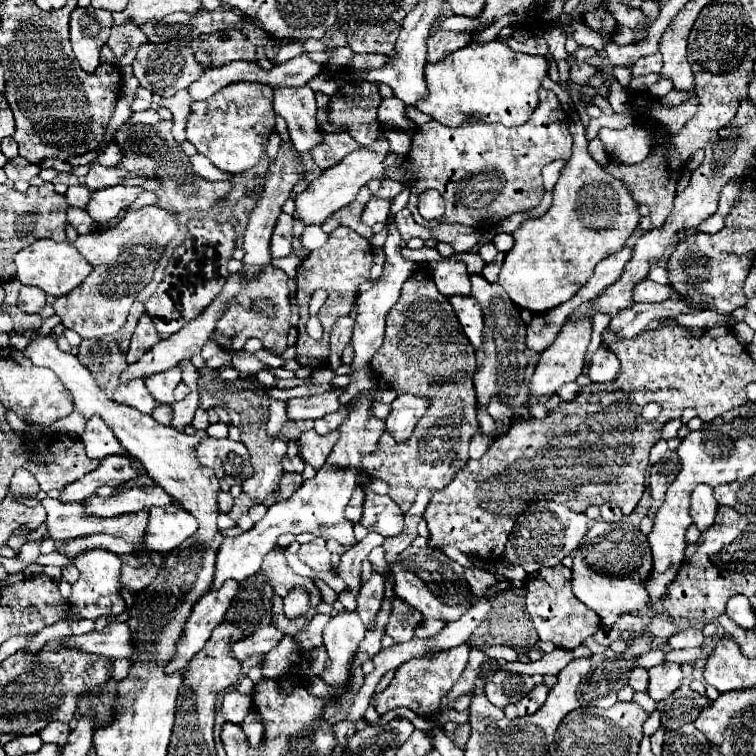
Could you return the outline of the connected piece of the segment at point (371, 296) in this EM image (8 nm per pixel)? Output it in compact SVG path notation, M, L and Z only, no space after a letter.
M396 224L390 226L386 244L384 244L384 254L386 254L386 262L384 262L384 272L382 278L364 294L358 296L358 304L356 304L356 326L354 326L354 334L352 334L352 344L354 344L354 362L352 362L352 370L356 372L358 368L364 368L370 364L372 356L376 354L376 350L382 346L384 340L384 318L388 314L388 310L396 304L402 284L410 278L410 274L416 270L414 262L408 262L402 258L400 254L402 248L402 238L400 232L396 228Z

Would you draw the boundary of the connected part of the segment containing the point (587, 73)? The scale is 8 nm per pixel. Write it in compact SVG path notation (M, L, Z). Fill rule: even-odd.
M568 56L566 62L570 64L570 80L572 80L574 84L578 84L578 86L584 86L584 82L586 82L590 76L598 74L598 70L596 70L594 66L588 66L586 62L576 62L572 56Z

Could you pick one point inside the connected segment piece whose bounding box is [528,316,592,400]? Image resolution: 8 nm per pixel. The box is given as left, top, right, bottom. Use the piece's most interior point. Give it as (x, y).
(562, 362)

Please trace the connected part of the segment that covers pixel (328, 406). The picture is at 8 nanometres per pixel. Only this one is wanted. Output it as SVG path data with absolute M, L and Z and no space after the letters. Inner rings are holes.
M324 392L318 396L306 396L306 398L292 398L286 402L288 406L288 418L292 420L318 420L334 410L338 410L340 404L340 392Z

